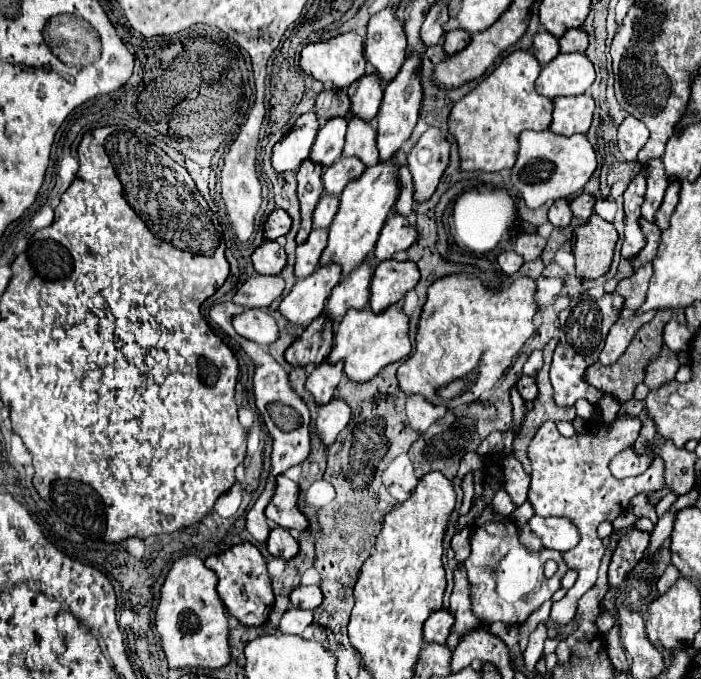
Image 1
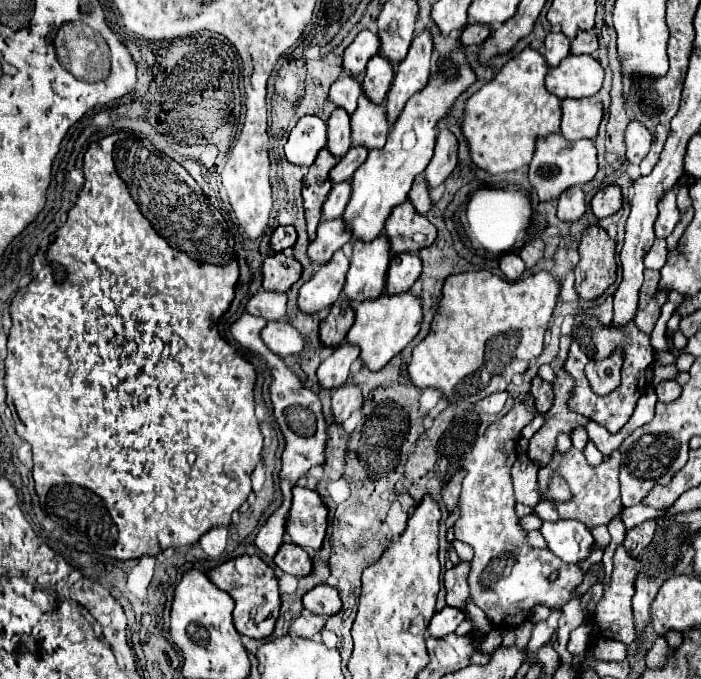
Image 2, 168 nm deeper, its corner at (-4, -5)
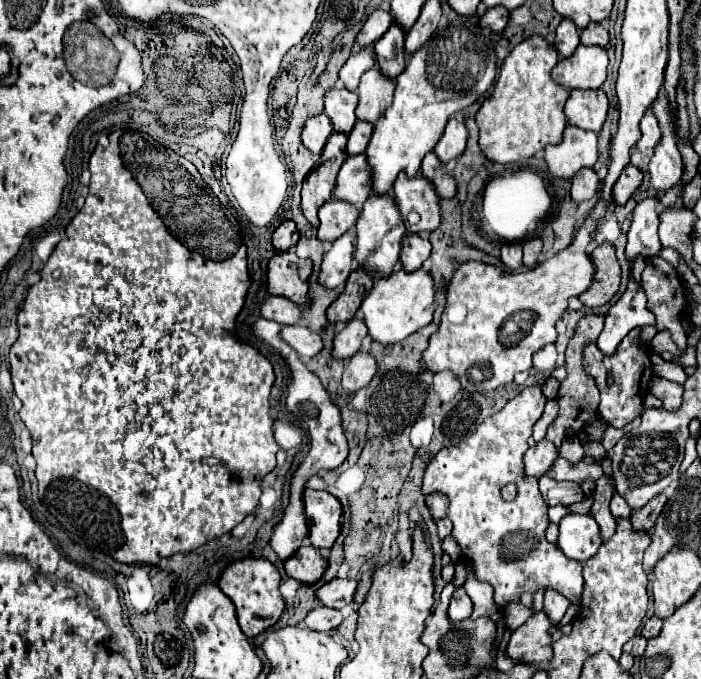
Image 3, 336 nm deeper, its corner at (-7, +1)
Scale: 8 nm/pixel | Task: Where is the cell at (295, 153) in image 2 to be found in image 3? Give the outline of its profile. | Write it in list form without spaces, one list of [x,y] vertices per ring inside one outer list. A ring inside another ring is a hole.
[[[320,113],[320,115],[316,115],[316,117],[312,117],[312,119],[306,121],[304,131],[302,131],[302,143],[312,153],[320,155],[322,149],[324,149],[324,145],[326,145],[326,139],[330,135],[332,135],[332,123],[330,123],[330,119],[324,113]]]

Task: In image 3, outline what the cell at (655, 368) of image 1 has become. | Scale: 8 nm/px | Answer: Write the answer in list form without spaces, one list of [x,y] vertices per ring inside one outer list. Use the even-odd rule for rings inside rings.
[[[660,377],[660,379],[656,379],[652,383],[650,393],[656,395],[658,399],[662,399],[666,411],[676,411],[682,405],[682,393],[684,393],[684,389],[682,389],[682,385],[672,383],[672,381]]]

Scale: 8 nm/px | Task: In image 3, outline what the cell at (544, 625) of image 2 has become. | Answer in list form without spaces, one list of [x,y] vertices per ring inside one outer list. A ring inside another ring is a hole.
[[[546,589],[546,595],[544,595],[544,611],[546,611],[546,615],[550,617],[552,623],[558,623],[564,617],[568,605],[570,605],[570,601],[562,593],[558,593],[554,589]]]

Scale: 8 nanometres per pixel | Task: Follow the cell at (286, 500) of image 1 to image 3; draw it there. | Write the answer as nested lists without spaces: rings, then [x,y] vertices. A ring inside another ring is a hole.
[[[304,491],[304,503],[306,503],[306,515],[310,525],[310,543],[316,549],[330,549],[334,541],[340,535],[340,517],[342,517],[342,505],[340,501],[330,495],[328,491]]]

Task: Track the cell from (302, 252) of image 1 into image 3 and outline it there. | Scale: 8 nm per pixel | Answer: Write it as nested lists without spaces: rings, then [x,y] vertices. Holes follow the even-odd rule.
[[[330,199],[326,205],[320,207],[318,217],[318,239],[322,241],[336,241],[340,235],[350,231],[356,225],[360,211],[342,199]]]

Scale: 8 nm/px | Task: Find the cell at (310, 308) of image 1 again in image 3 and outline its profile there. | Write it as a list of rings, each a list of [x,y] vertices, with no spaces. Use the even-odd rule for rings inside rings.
[[[346,231],[342,237],[338,237],[330,251],[324,253],[322,269],[318,281],[326,285],[328,289],[336,289],[340,283],[344,283],[352,271],[352,255],[354,255],[354,231]]]

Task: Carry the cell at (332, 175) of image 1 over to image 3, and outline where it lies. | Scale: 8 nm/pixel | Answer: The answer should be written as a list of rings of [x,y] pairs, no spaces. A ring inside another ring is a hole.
[[[356,121],[354,129],[350,131],[348,135],[348,155],[354,155],[354,153],[362,153],[372,137],[372,129],[374,125],[370,125],[368,121]]]

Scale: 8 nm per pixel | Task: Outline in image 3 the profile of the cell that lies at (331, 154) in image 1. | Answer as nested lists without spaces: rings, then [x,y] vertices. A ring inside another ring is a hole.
[[[328,89],[324,95],[324,113],[330,117],[334,131],[338,133],[350,133],[350,129],[354,127],[356,109],[358,103],[358,95],[348,91],[348,89]]]

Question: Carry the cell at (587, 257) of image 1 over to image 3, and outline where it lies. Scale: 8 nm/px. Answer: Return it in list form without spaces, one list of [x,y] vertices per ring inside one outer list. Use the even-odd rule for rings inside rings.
[[[602,243],[594,249],[592,261],[596,265],[596,275],[592,285],[578,297],[582,305],[594,309],[606,305],[620,287],[620,263],[614,255],[614,245]]]

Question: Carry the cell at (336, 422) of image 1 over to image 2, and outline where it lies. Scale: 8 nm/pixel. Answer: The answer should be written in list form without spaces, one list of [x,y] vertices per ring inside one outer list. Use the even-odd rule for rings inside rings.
[[[345,383],[343,387],[337,387],[331,397],[331,411],[333,411],[335,423],[343,425],[351,417],[353,411],[361,409],[361,403],[363,403],[363,397],[361,397],[359,387],[349,385],[349,383]]]

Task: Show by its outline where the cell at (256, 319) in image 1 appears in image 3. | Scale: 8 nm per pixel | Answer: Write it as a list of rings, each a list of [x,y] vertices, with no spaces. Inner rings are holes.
[[[288,325],[282,327],[282,339],[298,351],[300,357],[312,359],[322,351],[322,339],[318,333],[312,333],[304,325]]]

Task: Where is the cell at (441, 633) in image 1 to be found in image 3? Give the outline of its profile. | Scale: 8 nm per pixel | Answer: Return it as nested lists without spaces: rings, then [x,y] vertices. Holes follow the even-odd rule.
[[[458,587],[454,591],[448,613],[450,613],[450,619],[454,619],[454,621],[462,621],[462,619],[466,619],[466,617],[472,615],[472,599],[464,591],[464,587]]]

